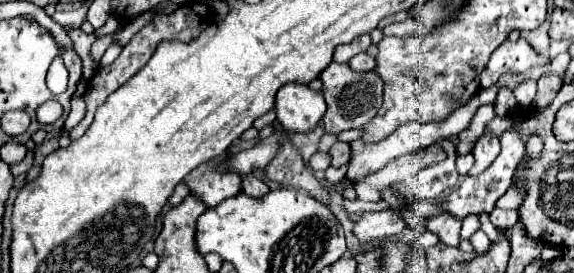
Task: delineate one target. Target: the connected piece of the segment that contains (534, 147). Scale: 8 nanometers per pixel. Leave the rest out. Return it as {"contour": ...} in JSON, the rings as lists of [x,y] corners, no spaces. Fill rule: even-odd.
{"contour":[[[529,135],[529,139],[527,139],[527,155],[531,159],[541,155],[541,147],[543,147],[543,139],[539,135]]]}

